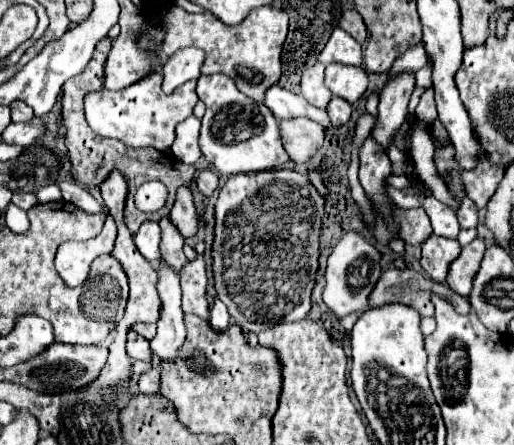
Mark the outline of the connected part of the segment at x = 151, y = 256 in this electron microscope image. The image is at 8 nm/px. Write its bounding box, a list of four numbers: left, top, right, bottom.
[135,221,161,263]

